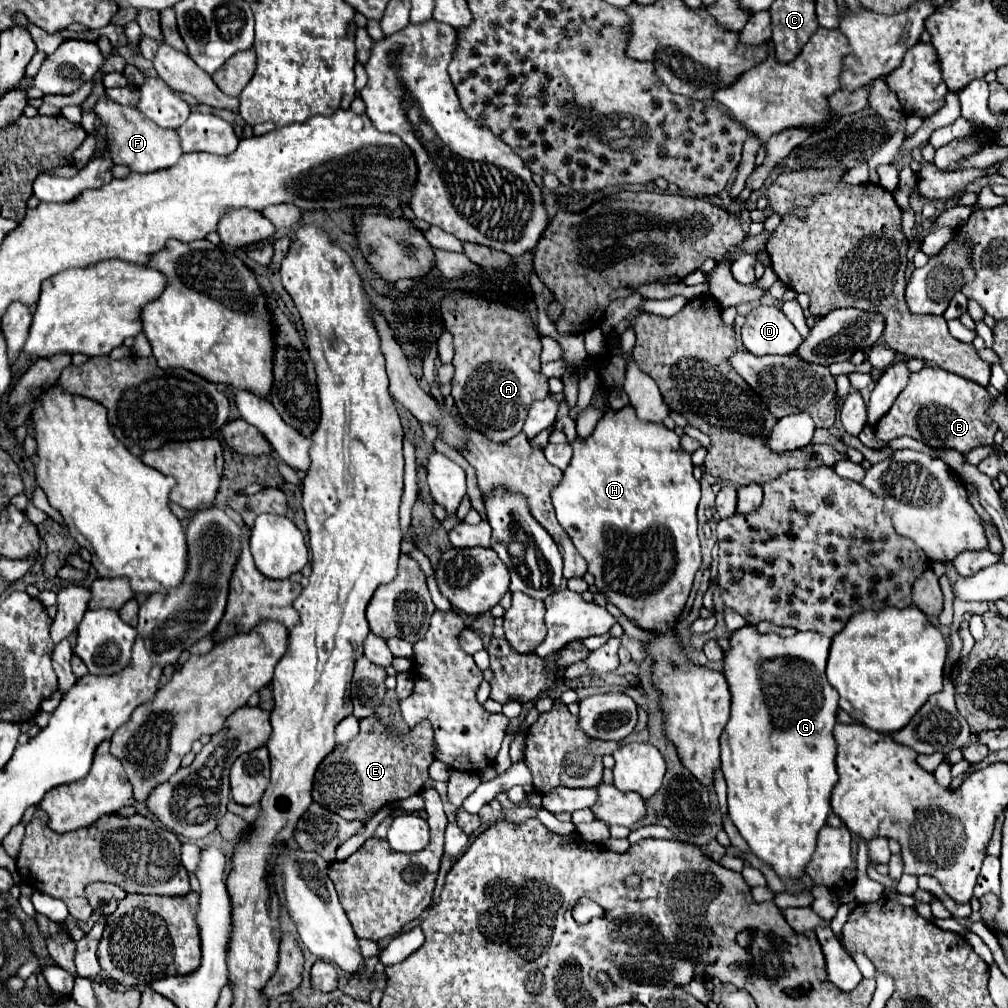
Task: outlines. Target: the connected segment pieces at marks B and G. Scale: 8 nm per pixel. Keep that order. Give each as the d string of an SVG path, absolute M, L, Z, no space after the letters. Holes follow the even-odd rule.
M926 366L910 376L906 388L900 392L892 408L876 424L876 436L880 440L910 436L928 444L930 448L954 448L968 454L972 448L994 444L994 434L998 428L986 414L992 400L994 398L984 386L936 366Z
M746 624L740 628L740 632L730 634L730 650L724 652L724 676L728 680L728 688L732 694L732 708L730 708L730 720L720 736L720 756L722 756L722 772L728 784L728 808L730 808L730 820L734 826L740 830L742 838L748 842L752 854L756 854L762 862L770 864L776 874L788 884L788 892L800 892L804 890L800 886L800 876L804 874L804 866L808 864L814 848L816 848L816 838L820 828L826 824L826 818L830 814L830 792L834 784L838 782L838 772L836 772L836 742L832 736L832 730L836 726L836 714L838 714L838 696L836 690L828 684L826 680L826 658L828 658L828 648L830 648L830 638L818 632L796 632L792 638L780 638L776 634L760 634L756 632L756 626ZM792 674L798 674L798 684L794 682Z

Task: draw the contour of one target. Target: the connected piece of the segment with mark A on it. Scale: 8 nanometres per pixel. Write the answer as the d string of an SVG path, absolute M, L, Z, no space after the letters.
M454 290L450 296L442 300L442 318L448 332L454 336L454 368L456 374L452 378L452 396L458 414L464 422L476 432L488 436L494 442L506 442L516 436L526 420L528 408L534 400L546 398L548 378L540 372L540 334L528 312L520 312L512 306L500 302L488 302L482 298L474 298L470 294L460 294Z

